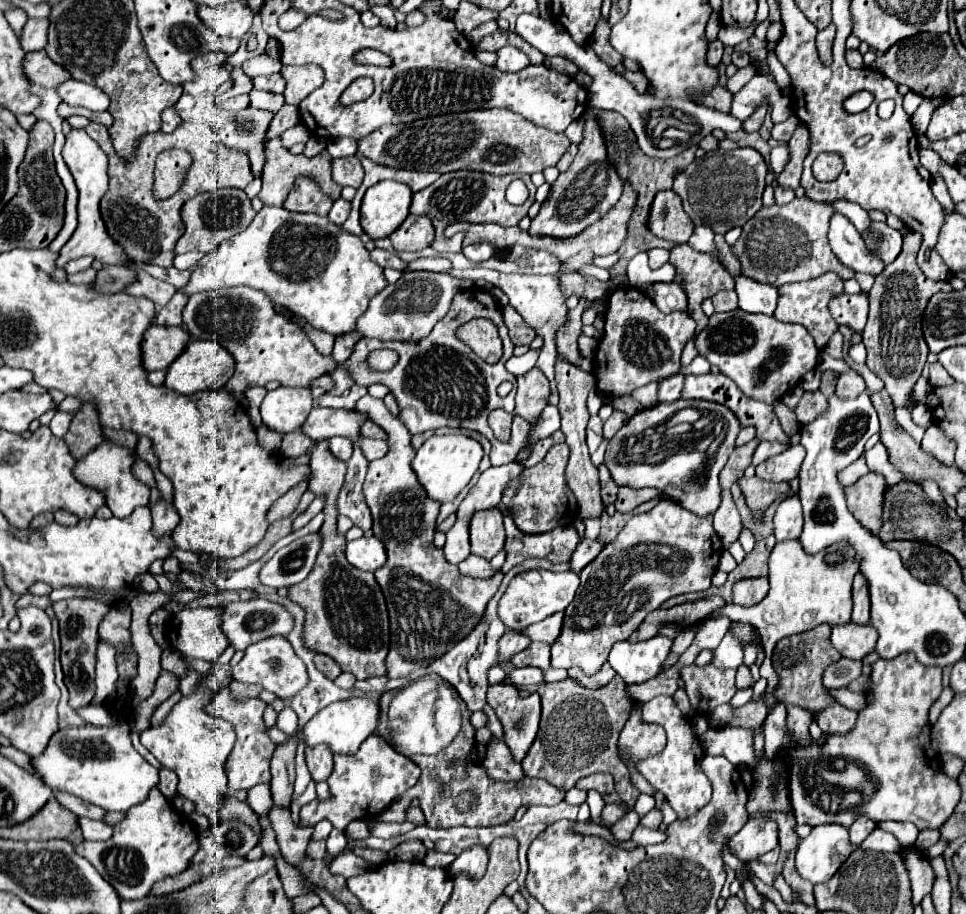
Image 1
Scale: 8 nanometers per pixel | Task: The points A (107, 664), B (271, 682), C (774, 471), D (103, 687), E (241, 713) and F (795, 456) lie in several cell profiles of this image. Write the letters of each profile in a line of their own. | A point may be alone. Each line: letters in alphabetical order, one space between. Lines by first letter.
A D
B
C F
E

